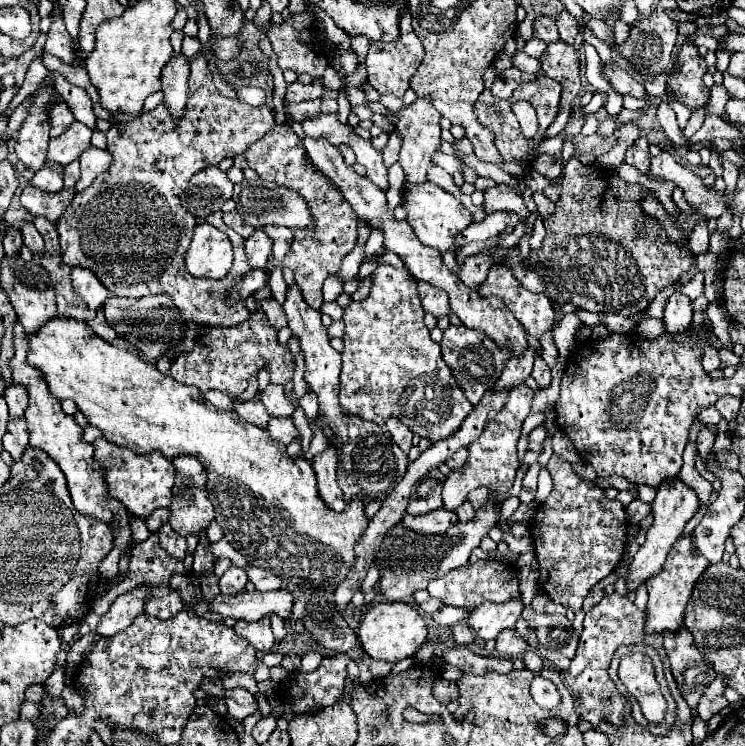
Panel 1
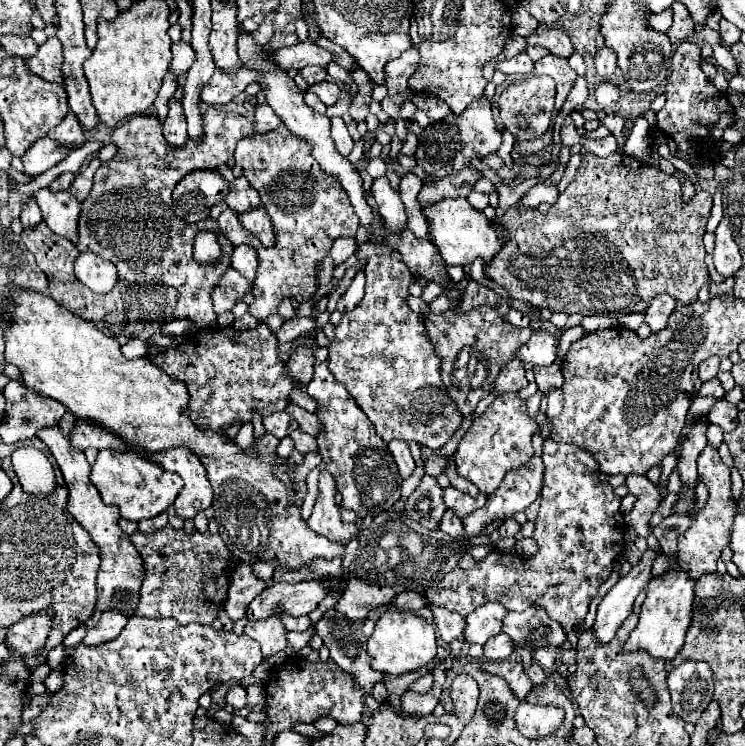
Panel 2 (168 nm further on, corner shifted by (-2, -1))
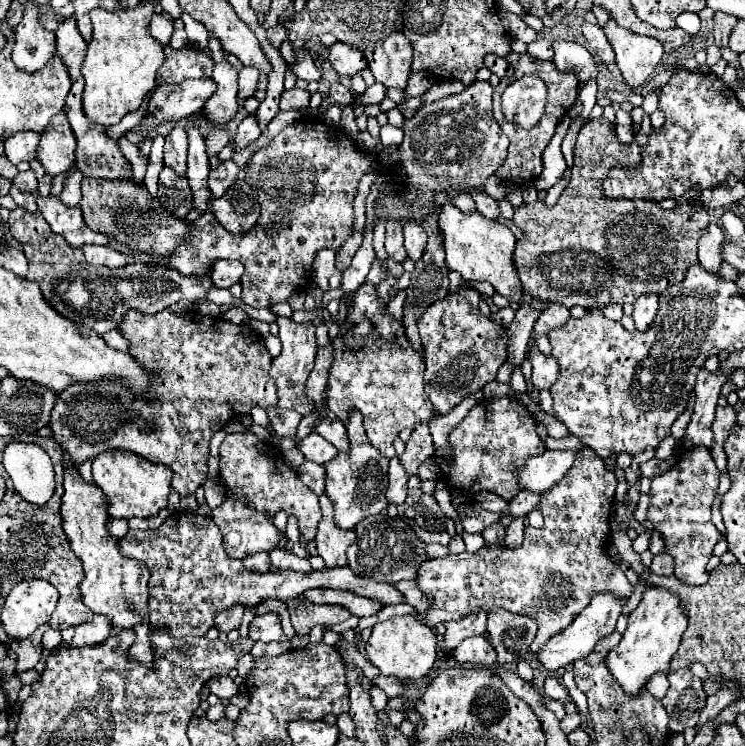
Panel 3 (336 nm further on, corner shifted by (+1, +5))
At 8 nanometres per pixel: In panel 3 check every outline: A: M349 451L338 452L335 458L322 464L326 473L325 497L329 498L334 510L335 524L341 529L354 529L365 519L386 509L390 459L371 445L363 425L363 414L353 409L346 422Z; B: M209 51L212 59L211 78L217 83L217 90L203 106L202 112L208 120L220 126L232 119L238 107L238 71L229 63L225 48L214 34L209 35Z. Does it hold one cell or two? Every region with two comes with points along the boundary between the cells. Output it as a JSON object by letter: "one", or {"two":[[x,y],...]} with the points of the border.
{"A":"one","B":"one"}

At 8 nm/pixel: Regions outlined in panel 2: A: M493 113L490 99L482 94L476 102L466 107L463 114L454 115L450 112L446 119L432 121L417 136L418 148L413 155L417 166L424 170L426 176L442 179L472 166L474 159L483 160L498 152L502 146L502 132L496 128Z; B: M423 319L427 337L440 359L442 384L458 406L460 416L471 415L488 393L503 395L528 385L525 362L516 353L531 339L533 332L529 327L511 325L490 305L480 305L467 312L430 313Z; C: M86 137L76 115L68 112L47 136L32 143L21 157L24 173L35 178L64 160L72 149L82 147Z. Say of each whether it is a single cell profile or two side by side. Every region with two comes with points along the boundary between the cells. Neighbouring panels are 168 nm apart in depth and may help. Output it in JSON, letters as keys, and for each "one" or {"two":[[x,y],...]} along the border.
{"A":"one","B":{"two":[[515,352],[496,375],[492,387],[493,391]]},"C":{"two":[[46,136],[59,143],[71,149]]}}

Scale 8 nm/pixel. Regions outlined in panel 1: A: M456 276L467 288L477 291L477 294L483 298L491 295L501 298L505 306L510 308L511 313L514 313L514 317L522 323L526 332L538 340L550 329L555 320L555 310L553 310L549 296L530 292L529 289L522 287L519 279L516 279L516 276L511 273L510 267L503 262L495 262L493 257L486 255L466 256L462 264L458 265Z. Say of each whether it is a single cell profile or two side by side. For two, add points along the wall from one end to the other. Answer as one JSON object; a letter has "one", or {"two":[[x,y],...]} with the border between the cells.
{"A":{"two":[[496,262],[487,271],[485,280],[478,287],[478,290]]}}

